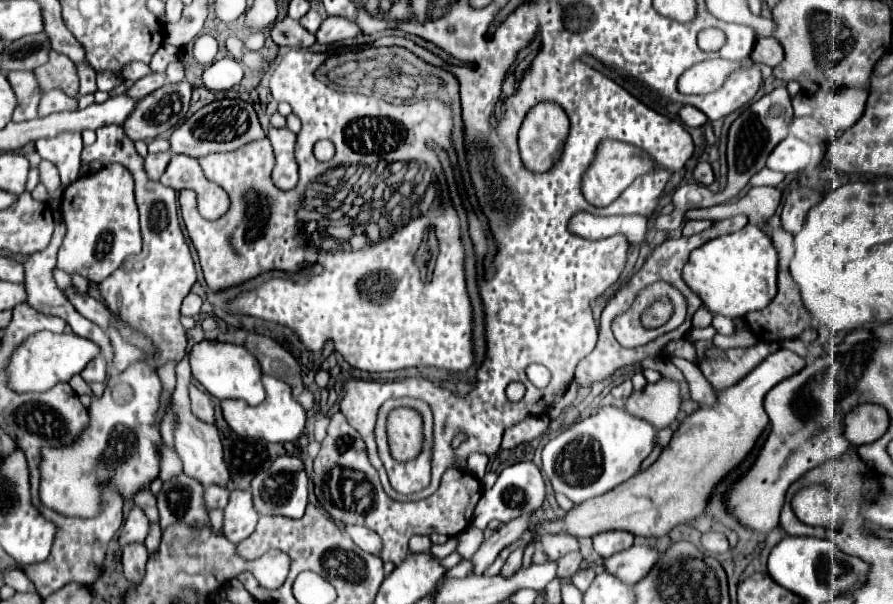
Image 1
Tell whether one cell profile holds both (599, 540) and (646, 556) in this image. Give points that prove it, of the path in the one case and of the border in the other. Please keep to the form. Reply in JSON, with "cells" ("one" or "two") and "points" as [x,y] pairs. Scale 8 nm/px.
{"cells":"two","points":[[602,561],[612,557],[615,553],[629,549],[636,542]]}

